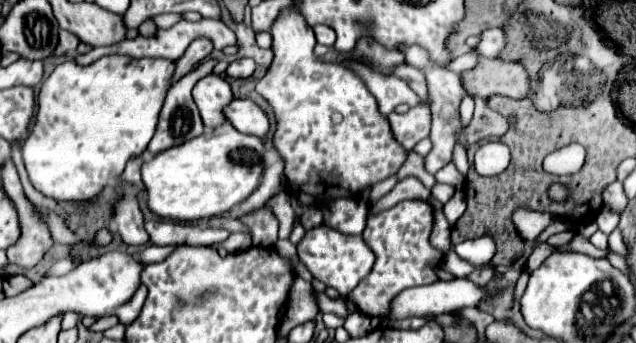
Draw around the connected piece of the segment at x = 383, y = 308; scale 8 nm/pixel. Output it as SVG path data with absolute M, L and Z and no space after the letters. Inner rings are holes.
M404 200L394 208L370 216L364 228L364 242L376 256L372 272L346 296L358 312L374 318L386 318L390 314L390 304L396 294L412 286L424 286L438 280L436 268L444 260L444 254L430 244L432 232L432 206L424 200Z

